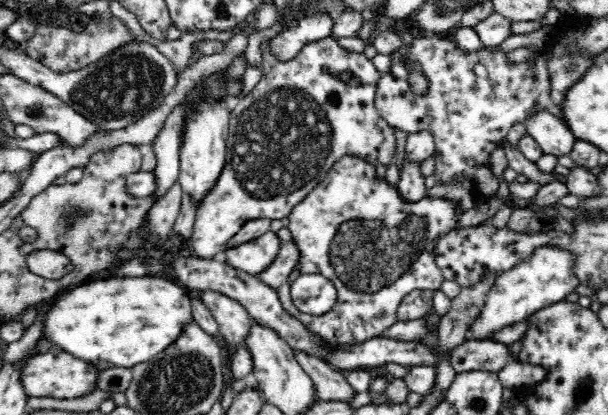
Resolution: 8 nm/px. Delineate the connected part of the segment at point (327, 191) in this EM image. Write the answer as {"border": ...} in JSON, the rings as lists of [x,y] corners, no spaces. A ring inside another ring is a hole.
{"border":[[[348,155],[328,170],[325,178],[322,179],[322,181],[318,183],[318,185],[306,195],[297,206],[293,207],[290,215],[285,220],[287,228],[290,230],[291,239],[294,240],[294,244],[296,244],[298,250],[300,250],[300,259],[298,259],[298,267],[296,267],[296,269],[288,276],[288,279],[276,289],[278,298],[280,298],[280,302],[282,302],[284,309],[286,309],[292,317],[298,318],[308,330],[312,331],[312,334],[316,336],[318,342],[322,342],[322,344],[326,344],[332,348],[335,348],[336,346],[349,346],[350,344],[353,346],[354,344],[365,342],[374,337],[381,337],[383,331],[386,331],[389,325],[397,322],[396,310],[406,294],[414,291],[414,289],[429,289],[432,291],[441,289],[441,283],[445,280],[445,277],[442,275],[442,270],[440,270],[438,264],[434,261],[434,248],[438,245],[438,241],[440,241],[444,235],[450,233],[453,229],[456,229],[458,217],[460,217],[460,215],[462,215],[462,212],[460,212],[460,208],[456,206],[456,200],[448,200],[442,197],[432,198],[432,196],[426,195],[415,202],[404,200],[400,195],[400,192],[398,192],[396,185],[391,185],[385,178],[380,179],[380,177],[376,175],[376,166],[374,166],[374,164],[366,162],[364,159],[359,159],[356,155]],[[299,274],[320,274],[326,277],[326,279],[330,279],[330,281],[334,282],[338,297],[336,297],[334,307],[332,307],[328,313],[324,313],[324,315],[302,313],[294,305],[294,302],[291,299],[291,285],[293,281],[296,281]]]}

